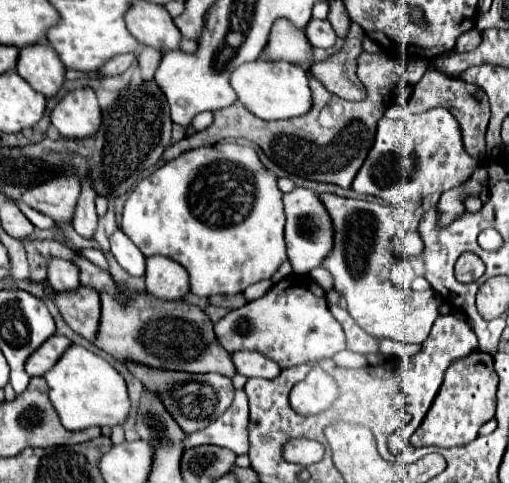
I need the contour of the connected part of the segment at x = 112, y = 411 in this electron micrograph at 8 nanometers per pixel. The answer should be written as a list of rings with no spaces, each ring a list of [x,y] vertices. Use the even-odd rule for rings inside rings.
[[[72,344],[70,350],[44,374],[50,388],[50,402],[66,430],[84,430],[90,426],[124,424],[130,412],[130,400],[124,378],[98,354]]]

